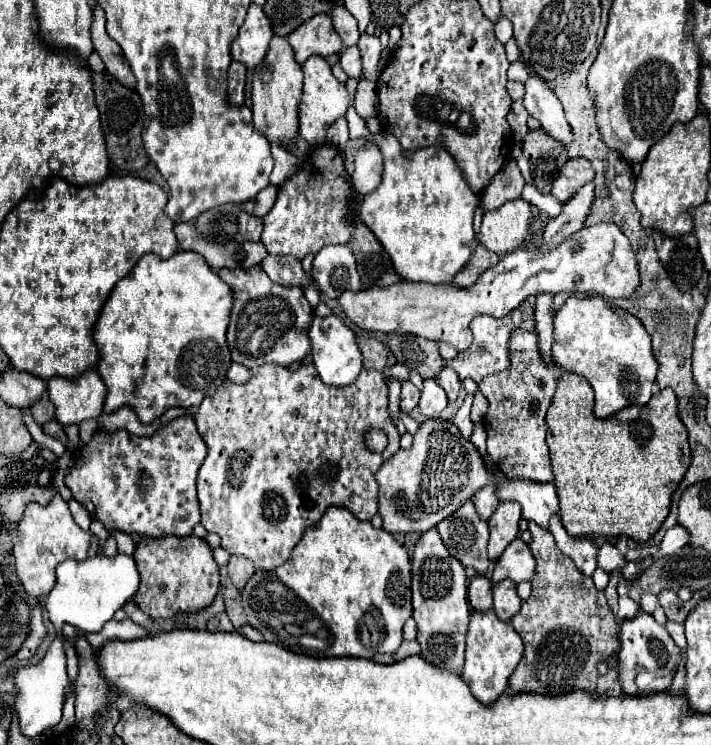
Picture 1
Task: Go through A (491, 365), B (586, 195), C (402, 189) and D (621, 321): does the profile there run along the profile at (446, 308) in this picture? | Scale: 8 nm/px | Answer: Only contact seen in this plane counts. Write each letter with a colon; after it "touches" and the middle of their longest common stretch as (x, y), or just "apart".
A: touches (494, 318)
B: touches (561, 242)
C: touches (427, 282)
D: touches (591, 295)

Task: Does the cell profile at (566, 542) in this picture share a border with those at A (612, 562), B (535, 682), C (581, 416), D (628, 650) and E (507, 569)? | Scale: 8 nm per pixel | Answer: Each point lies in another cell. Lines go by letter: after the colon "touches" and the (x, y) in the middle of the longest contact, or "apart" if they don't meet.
A: touches (595, 556)
B: touches (566, 555)
C: touches (567, 530)
D: apart
E: apart

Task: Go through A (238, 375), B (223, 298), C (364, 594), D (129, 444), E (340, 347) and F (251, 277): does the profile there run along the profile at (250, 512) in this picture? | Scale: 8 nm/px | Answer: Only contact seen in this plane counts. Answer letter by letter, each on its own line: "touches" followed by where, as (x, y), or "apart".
A: touches (241, 382)
B: touches (210, 396)
C: touches (310, 526)
D: touches (200, 465)
E: touches (332, 385)
F: touches (270, 362)

